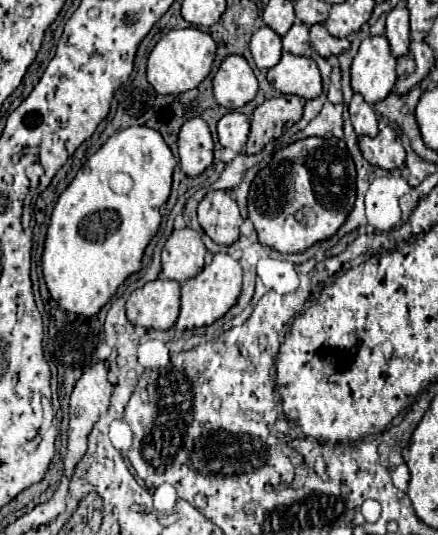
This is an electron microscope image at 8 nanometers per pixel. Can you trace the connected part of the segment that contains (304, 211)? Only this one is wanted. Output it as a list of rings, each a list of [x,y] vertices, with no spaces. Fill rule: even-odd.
[[[304,138],[282,150],[278,150],[270,164],[262,168],[248,196],[248,218],[252,220],[258,240],[264,246],[270,246],[282,254],[306,252],[316,242],[332,238],[338,228],[348,218],[356,202],[356,168],[352,156],[340,138]]]

